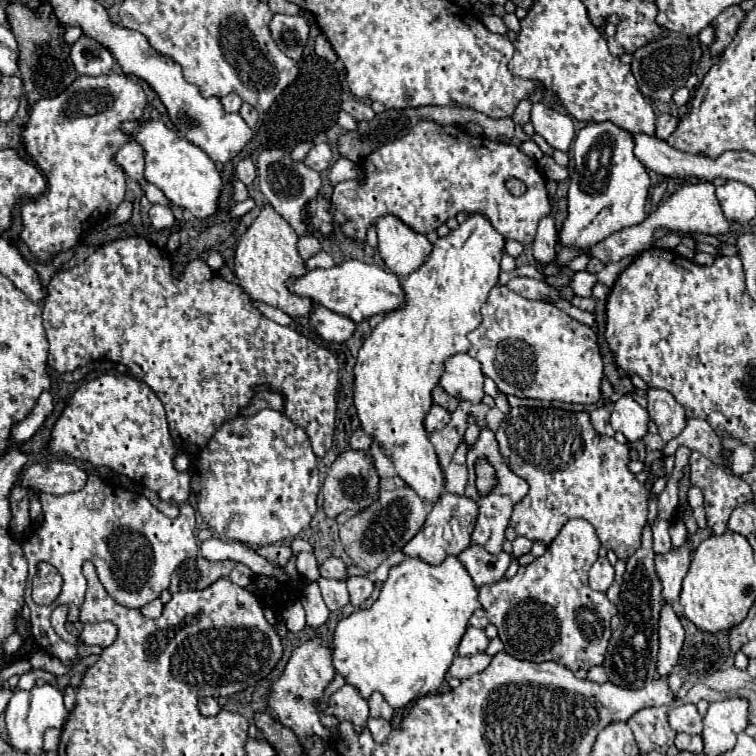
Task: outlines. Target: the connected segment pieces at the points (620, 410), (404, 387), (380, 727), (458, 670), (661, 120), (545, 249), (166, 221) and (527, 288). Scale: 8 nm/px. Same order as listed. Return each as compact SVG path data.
M623 396L613 404L609 422L615 432L621 432L629 442L635 442L647 434L649 412L641 408L631 396Z
M481 214L469 216L457 230L451 230L445 238L439 238L433 244L433 252L427 258L427 262L403 280L407 304L399 310L389 312L383 318L383 322L377 324L371 336L363 342L353 370L355 374L353 402L357 408L357 416L361 420L363 432L373 436L369 454L373 458L377 474L380 478L386 476L403 478L423 500L431 504L435 504L435 500L439 500L441 496L443 476L423 420L433 404L431 392L443 376L445 360L451 358L453 354L467 352L471 348L467 334L479 326L481 306L485 304L489 290L497 284L503 244L505 244L505 238L499 236L499 232L495 232L489 220Z
M369 718L367 728L369 728L369 732L377 744L383 744L391 732L391 724L387 720L379 720L379 718Z
M475 654L475 656L469 656L469 658L455 656L453 664L449 666L449 670L445 674L445 680L449 680L449 678L459 678L459 680L469 678L469 676L485 670L489 662L491 662L491 656L487 656L487 654Z
M661 114L661 116L657 118L657 136L659 136L661 140L667 140L667 138L675 132L675 128L677 128L677 118L675 118L675 116L671 116L671 114Z
M549 214L539 222L537 236L533 240L533 256L535 256L535 260L541 266L553 262L555 260L555 246L557 246L557 232L555 232L553 216Z
M153 204L153 208L149 210L149 218L155 230L163 230L163 228L171 228L175 218L169 206L161 206L161 204Z
M513 278L507 284L513 292L521 294L523 298L531 298L531 300L551 300L551 298L559 298L559 292L551 286L547 286L543 280L533 280L533 278Z

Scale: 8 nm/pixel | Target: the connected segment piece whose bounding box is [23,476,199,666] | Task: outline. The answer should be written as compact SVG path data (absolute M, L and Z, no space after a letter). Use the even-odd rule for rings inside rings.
M89 476L87 486L79 492L53 496L39 494L45 520L41 528L23 544L23 552L29 562L29 582L25 590L25 604L31 610L31 628L33 638L41 650L59 658L65 666L77 658L77 646L65 644L55 630L51 628L49 616L59 606L65 604L69 608L69 622L79 618L79 608L85 598L87 580L83 576L83 562L91 560L97 568L99 580L109 592L109 596L125 606L125 608L141 608L147 602L161 596L163 590L169 588L169 580L173 570L185 560L195 558L199 552L199 544L195 540L195 510L185 504L181 508L179 518L171 520L163 512L159 512L145 496L133 494L123 488L111 488L103 484L97 476ZM121 504L121 542L119 542L119 526L117 526L117 508ZM39 562L49 562L63 576L63 590L55 602L49 606L39 606L31 600L31 578L37 570Z

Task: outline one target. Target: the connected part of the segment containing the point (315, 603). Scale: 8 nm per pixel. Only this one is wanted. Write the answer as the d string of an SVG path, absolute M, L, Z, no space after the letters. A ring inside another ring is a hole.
M309 582L307 584L307 590L303 592L303 600L301 602L303 602L303 608L307 612L307 626L317 628L327 620L329 610L327 610L323 598L321 598L317 582Z

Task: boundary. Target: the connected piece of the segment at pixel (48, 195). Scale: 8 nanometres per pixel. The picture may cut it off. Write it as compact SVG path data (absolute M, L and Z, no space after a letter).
M105 74L105 76L79 76L63 94L55 98L43 98L33 104L33 110L27 118L23 142L27 154L41 166L45 178L47 178L47 190L31 198L21 208L23 218L23 232L21 240L29 246L29 250L41 258L47 260L53 254L67 252L73 246L77 246L79 236L87 232L97 220L113 214L117 206L125 198L125 172L115 162L117 150L131 140L131 136L125 134L121 128L127 120L141 120L145 112L145 92L143 88L127 78L125 74Z

